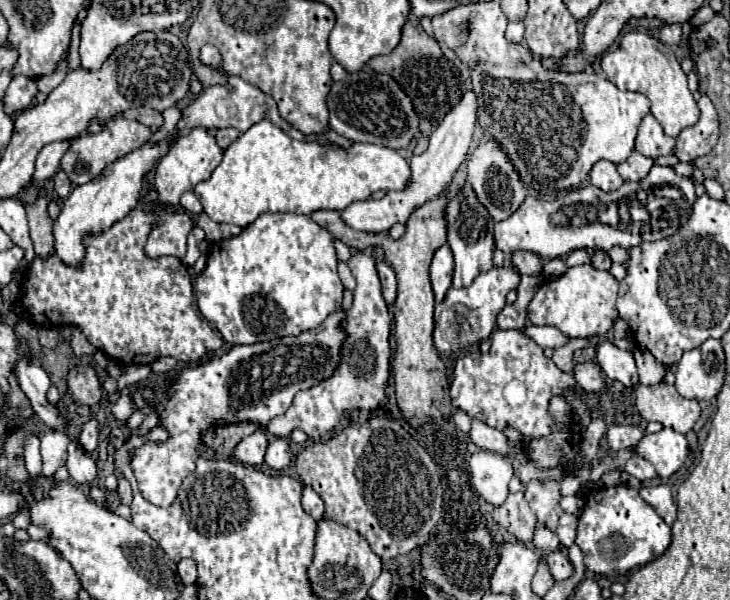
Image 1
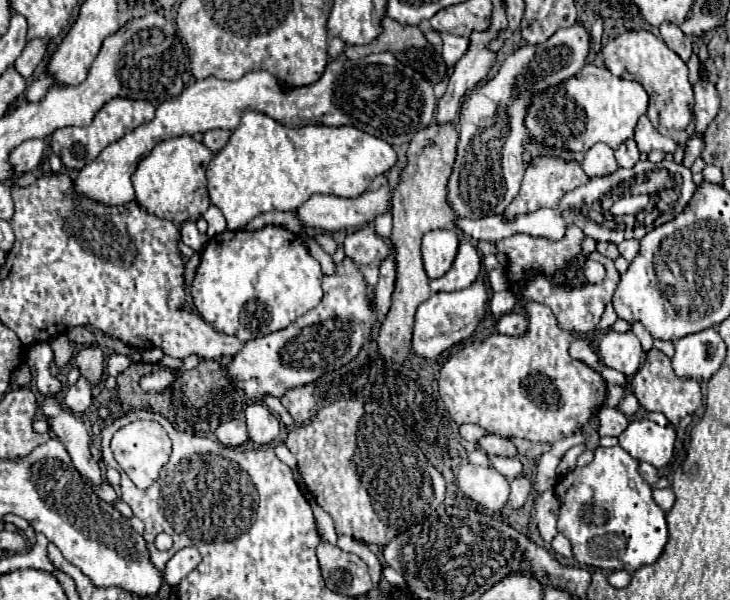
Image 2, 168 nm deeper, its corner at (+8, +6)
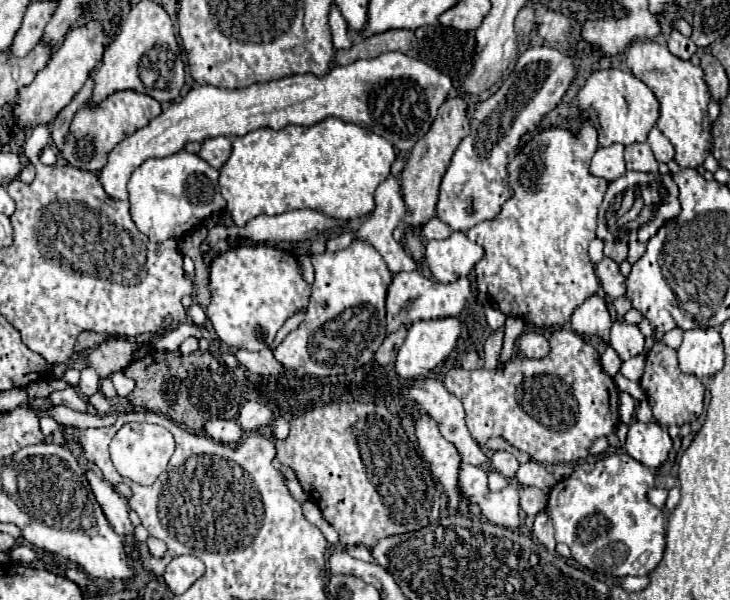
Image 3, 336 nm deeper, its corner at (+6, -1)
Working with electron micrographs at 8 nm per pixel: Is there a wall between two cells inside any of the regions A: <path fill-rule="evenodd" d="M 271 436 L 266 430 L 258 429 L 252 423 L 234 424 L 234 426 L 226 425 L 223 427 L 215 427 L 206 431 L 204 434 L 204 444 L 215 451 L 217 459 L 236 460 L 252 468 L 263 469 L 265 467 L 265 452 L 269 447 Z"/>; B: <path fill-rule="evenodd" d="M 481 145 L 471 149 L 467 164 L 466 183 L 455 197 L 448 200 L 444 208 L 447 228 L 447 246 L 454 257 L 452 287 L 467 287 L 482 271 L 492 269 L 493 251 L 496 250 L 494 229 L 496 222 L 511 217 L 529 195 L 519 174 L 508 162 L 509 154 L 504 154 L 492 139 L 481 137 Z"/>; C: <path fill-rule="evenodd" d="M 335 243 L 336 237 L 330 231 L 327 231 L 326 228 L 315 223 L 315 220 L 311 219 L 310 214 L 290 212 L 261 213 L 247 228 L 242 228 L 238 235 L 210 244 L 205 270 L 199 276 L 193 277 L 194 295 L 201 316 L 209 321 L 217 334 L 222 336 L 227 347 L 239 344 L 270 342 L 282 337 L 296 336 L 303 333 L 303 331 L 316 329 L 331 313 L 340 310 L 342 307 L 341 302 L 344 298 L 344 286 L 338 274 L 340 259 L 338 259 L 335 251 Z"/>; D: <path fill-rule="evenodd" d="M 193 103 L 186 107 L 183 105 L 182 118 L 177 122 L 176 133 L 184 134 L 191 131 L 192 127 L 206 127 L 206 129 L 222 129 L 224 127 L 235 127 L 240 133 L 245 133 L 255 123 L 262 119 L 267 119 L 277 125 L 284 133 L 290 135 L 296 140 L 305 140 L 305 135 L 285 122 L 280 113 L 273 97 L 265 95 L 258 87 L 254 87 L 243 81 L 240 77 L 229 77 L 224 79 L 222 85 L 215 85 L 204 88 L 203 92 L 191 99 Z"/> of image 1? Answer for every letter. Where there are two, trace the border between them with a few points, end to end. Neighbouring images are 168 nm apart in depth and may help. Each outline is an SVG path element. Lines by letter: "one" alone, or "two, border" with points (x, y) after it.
A: two, border (257, 427), (235, 447), (234, 459)
B: two, border (466, 183), (480, 202), (496, 221)
C: one
D: one

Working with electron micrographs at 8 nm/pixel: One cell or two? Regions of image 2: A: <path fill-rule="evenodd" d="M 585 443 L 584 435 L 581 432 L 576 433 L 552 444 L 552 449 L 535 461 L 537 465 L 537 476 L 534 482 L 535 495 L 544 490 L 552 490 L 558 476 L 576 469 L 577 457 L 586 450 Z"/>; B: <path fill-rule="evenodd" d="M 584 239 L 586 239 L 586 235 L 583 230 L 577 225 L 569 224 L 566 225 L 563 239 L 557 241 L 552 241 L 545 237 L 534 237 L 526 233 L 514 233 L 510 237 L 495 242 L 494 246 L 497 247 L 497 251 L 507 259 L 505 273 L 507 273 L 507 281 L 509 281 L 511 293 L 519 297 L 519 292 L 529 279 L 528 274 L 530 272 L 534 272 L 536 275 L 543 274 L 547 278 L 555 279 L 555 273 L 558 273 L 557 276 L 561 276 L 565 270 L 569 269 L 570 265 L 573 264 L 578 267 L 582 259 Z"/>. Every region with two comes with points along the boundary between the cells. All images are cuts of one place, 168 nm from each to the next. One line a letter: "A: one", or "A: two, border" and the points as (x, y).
A: two, border (584, 444), (580, 442), (571, 446), (561, 456), (555, 469), (558, 475)
B: one

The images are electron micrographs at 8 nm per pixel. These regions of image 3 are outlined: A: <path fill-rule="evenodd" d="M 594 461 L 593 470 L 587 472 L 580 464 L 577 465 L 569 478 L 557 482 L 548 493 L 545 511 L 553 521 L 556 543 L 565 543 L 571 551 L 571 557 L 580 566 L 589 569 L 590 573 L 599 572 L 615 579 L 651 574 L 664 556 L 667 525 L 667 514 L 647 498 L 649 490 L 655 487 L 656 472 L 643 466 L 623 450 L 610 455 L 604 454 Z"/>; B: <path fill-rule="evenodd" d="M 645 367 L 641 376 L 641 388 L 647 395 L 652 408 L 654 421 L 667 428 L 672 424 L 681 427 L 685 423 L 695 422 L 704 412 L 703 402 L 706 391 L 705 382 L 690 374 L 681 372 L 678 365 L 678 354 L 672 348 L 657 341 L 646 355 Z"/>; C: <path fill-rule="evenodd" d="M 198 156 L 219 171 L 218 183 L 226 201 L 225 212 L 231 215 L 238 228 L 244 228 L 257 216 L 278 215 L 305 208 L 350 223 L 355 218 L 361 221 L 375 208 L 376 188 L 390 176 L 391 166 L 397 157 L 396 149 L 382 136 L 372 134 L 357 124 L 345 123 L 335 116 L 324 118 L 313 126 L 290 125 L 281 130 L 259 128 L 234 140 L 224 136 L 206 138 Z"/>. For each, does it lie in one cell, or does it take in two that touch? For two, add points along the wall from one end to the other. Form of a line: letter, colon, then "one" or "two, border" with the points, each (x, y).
A: one
B: one
C: two, border (233, 140), (231, 142), (230, 156), (219, 170)

